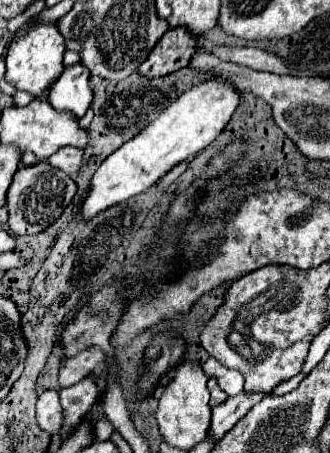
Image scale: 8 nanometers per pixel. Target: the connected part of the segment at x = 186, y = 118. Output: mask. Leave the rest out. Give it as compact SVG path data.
M209 80L183 92L169 108L165 108L157 116L157 120L153 120L145 130L141 130L135 138L119 146L113 154L109 154L101 162L101 166L91 178L87 194L81 200L79 222L87 224L103 210L145 192L159 178L163 178L173 166L199 154L221 134L231 114L235 112L237 104L239 104L237 90L231 84L219 80Z

